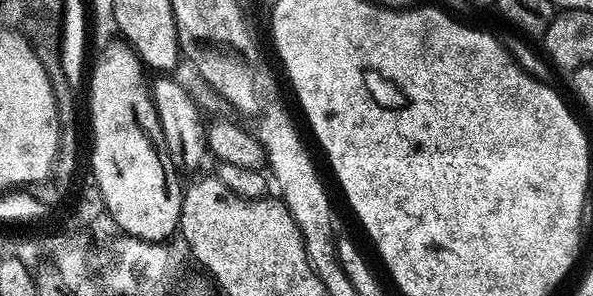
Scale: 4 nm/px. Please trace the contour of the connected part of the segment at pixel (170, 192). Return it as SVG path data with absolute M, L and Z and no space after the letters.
M122 40L115 41L112 45L107 45L99 53L99 58L95 61L95 66L90 66L89 69L89 81L91 77L91 169L93 174L93 180L97 187L100 188L100 193L104 197L104 207L106 209L106 216L112 217L115 220L115 225L119 228L120 234L128 237L136 237L142 241L157 241L160 243L166 242L166 237L176 236L179 227L179 216L181 215L181 207L183 206L183 195L185 192L184 186L179 186L180 174L177 172L175 165L171 162L171 156L167 154L167 148L165 147L165 139L163 138L163 132L161 131L161 123L159 122L159 116L155 110L155 104L151 98L151 91L149 88L149 77L145 72L145 66L142 61L139 60L134 49L130 45L124 43Z

